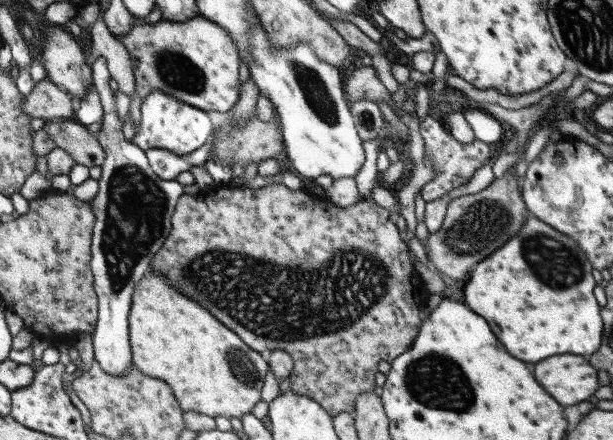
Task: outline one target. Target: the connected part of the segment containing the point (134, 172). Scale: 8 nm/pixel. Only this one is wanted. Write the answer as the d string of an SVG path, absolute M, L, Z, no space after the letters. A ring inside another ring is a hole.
M88 31L82 33L80 39L80 47L84 51L86 57L94 55L92 59L92 85L100 97L100 105L104 109L102 115L102 129L96 133L98 143L102 145L106 159L100 165L102 175L98 179L98 193L94 195L94 199L90 201L90 209L92 215L96 217L94 221L94 235L92 235L92 257L90 257L90 269L94 275L94 293L98 297L98 319L94 323L94 333L92 333L92 349L94 349L94 361L102 367L104 373L112 375L112 377L124 377L130 367L132 367L132 347L130 347L130 331L128 331L128 315L130 315L130 305L132 305L132 293L134 287L138 285L138 281L146 275L146 271L150 271L152 267L152 255L162 247L162 243L168 239L170 229L172 229L172 215L178 203L178 197L184 195L182 187L176 179L174 181L164 181L160 179L148 165L146 153L138 151L138 147L130 145L124 139L122 133L122 121L118 115L118 107L116 107L116 97L110 89L110 73L106 67L106 61L102 55L96 55L92 51L92 39L88 35Z

